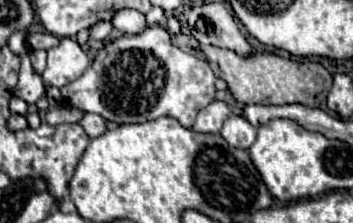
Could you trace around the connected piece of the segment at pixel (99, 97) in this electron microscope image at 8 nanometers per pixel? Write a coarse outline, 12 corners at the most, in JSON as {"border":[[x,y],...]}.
{"border":[[154,25],[106,43],[62,87],[118,125],[214,101],[208,61]]}

